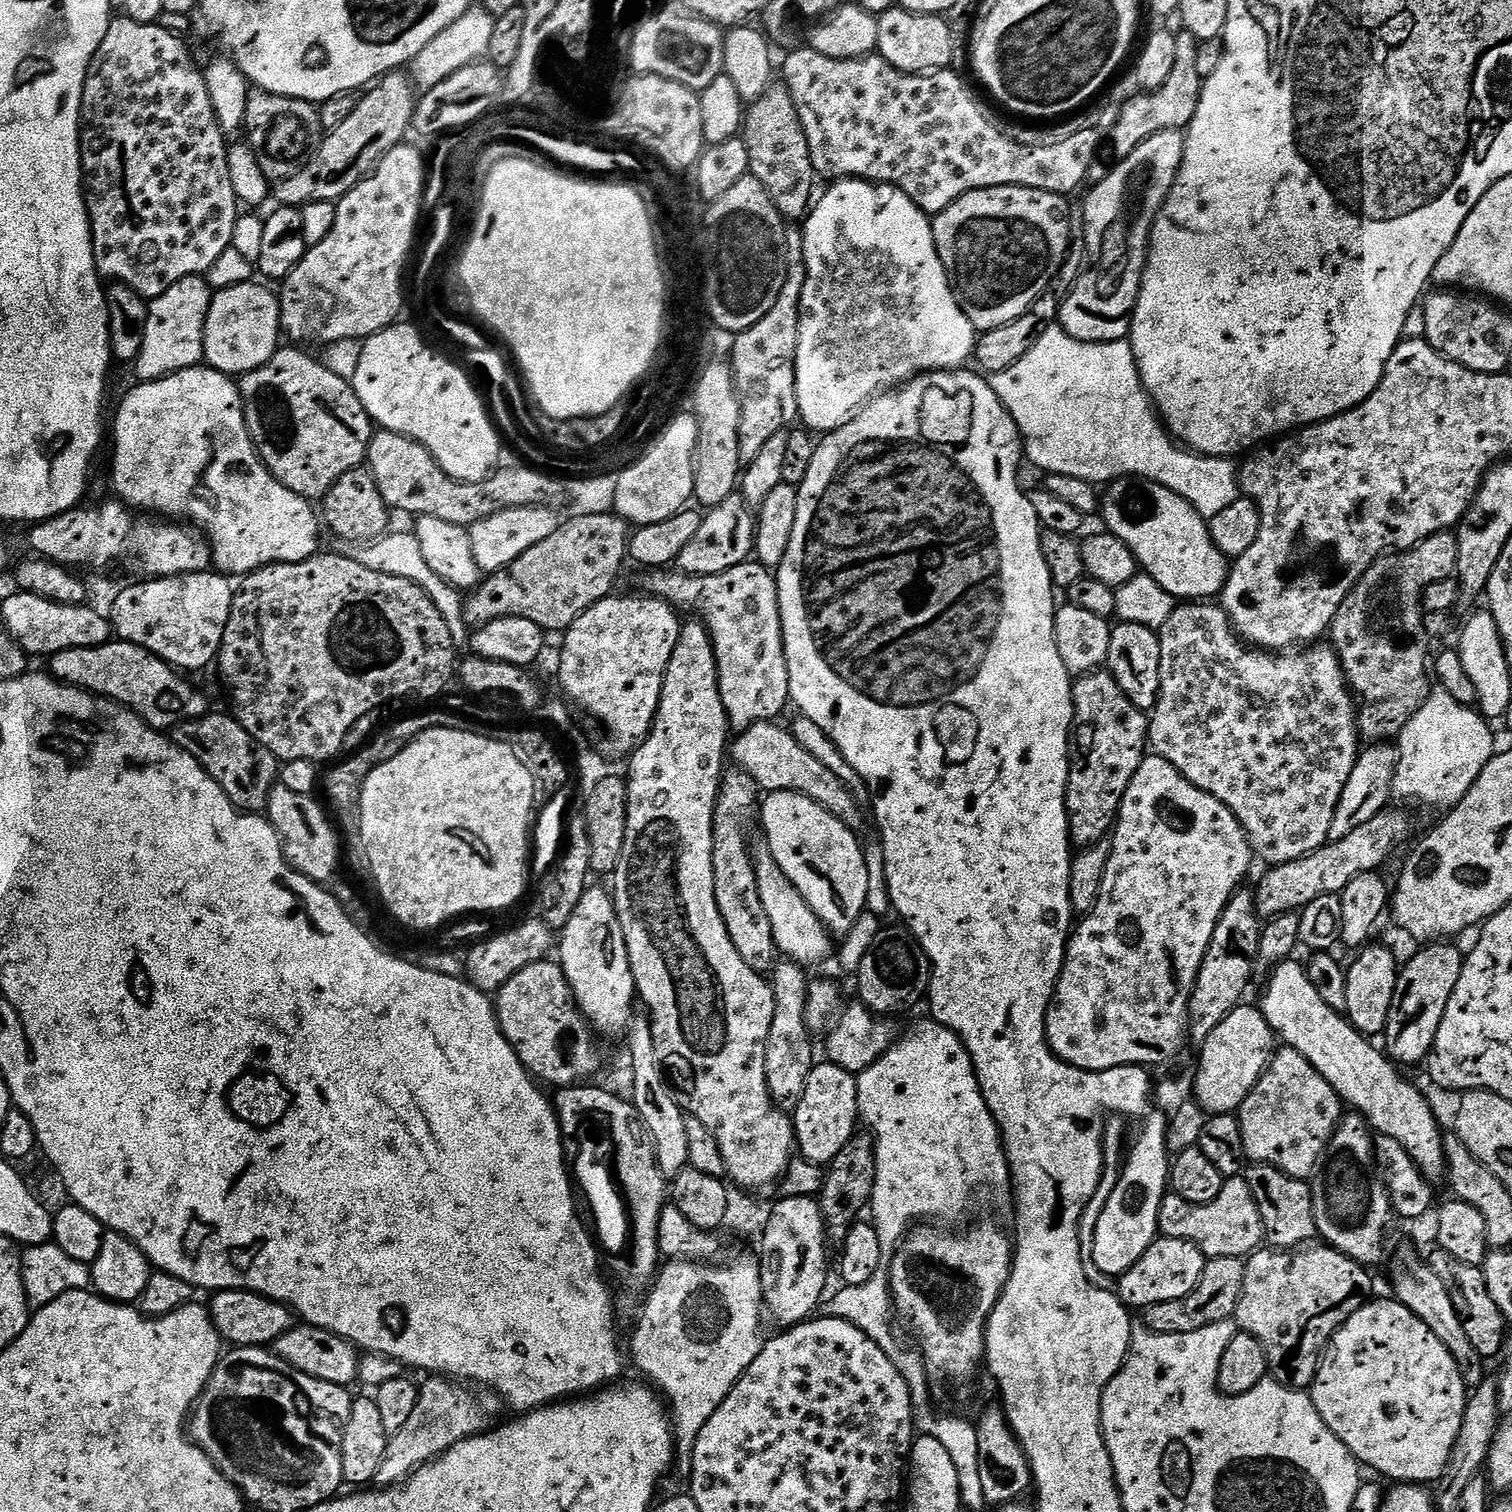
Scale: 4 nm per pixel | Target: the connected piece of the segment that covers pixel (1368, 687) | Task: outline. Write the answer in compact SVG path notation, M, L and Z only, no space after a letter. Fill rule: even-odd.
M1449 530L1446 532L1439 532L1430 538L1426 538L1422 543L1416 545L1414 548L1406 548L1403 552L1390 552L1381 554L1379 558L1370 565L1365 572L1360 575L1360 581L1350 589L1346 594L1346 598L1342 602L1342 606L1338 606L1338 614L1332 619L1332 626L1330 629L1331 647L1335 648L1336 656L1340 660L1340 665L1344 671L1344 676L1348 680L1348 687L1352 689L1355 699L1358 701L1358 711L1356 713L1356 726L1359 735L1368 742L1392 742L1400 735L1400 731L1406 726L1406 722L1410 722L1410 718L1414 718L1414 714L1418 714L1418 710L1422 705L1428 701L1428 694L1430 691L1430 652L1428 656L1428 645L1430 639L1423 628L1424 618L1424 591L1426 586L1430 586L1439 580L1447 580L1456 571L1456 563L1458 562L1458 542L1456 541L1455 531Z

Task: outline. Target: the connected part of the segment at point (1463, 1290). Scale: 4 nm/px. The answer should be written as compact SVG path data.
M1433 1251L1430 1267L1438 1278L1442 1278L1442 1286L1446 1286L1446 1294L1450 1294L1450 1302L1454 1302L1454 1310L1458 1310L1458 1318L1462 1318L1462 1330L1466 1330L1474 1350L1485 1358L1499 1357L1504 1351L1506 1321L1502 1310L1498 1310L1498 1302L1490 1298L1490 1290L1486 1286L1483 1267L1466 1262L1458 1262L1458 1258L1450 1258L1450 1254Z

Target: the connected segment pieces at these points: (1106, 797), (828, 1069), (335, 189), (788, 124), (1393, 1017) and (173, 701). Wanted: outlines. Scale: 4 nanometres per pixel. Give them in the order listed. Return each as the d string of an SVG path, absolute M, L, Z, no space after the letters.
M1097 670L1075 677L1064 805L1068 811L1068 839L1077 849L1101 843L1113 831L1122 798L1149 747L1148 721L1146 713L1122 694L1122 686L1111 672Z
M823 1063L813 1067L806 1082L806 1094L802 1094L802 1102L798 1102L794 1113L794 1131L799 1155L812 1164L827 1166L832 1163L838 1150L842 1150L842 1146L857 1135L856 1120L858 1124L860 1107L856 1076L842 1070L837 1064Z
M397 70L381 76L363 93L349 118L329 131L315 154L293 176L279 181L274 188L277 205L301 209L310 202L338 202L364 179L376 163L405 139L412 128L418 99L413 81Z
M773 83L758 99L747 105L742 121L742 139L746 154L750 154L750 175L766 186L766 194L770 194L785 221L803 221L813 203L812 187L818 183L818 177L810 162L806 130L802 130L798 110L794 110L794 98L790 98L783 83Z
M1428 942L1421 952L1403 961L1394 986L1394 1002L1390 1002L1390 1018L1382 1033L1383 1047L1389 1060L1397 1065L1423 1065L1432 1055L1434 1038L1438 1038L1438 1026L1442 1026L1442 1014L1446 1014L1446 1002L1454 994L1454 986L1462 974L1465 953L1459 952L1452 942Z
M109 642L97 648L62 650L51 657L50 664L51 675L61 684L114 700L140 715L151 728L171 730L177 724L207 716L210 711L207 698L190 681L183 680L188 678L171 664L133 644Z

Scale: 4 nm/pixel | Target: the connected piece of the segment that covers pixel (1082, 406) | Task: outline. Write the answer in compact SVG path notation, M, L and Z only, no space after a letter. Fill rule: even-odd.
M1053 326L1044 331L1042 338L1038 338L1038 342L1034 342L1034 346L1030 346L1030 350L1026 354L1022 354L1022 358L1018 358L1018 362L1014 362L1014 366L1010 366L1010 370L991 373L990 383L994 394L998 394L998 398L1006 406L1006 410L1018 426L1022 441L1022 452L1027 463L1029 460L1034 467L1041 468L1041 473L1082 478L1087 484L1097 486L1107 486L1113 480L1121 478L1149 480L1155 484L1166 486L1166 490L1174 490L1174 494L1178 494L1186 502L1190 502L1190 506L1194 506L1194 510L1198 510L1198 514L1207 521L1212 520L1214 514L1226 510L1226 506L1230 506L1230 502L1241 499L1240 473L1237 465L1231 459L1219 456L1201 456L1191 450L1185 450L1166 431L1152 401L1148 399L1148 391L1144 389L1144 383L1140 380L1140 371L1132 353L1131 343L1127 339L1106 342L1105 344L1091 344L1090 342L1076 340L1070 334L1066 334L1063 328Z

